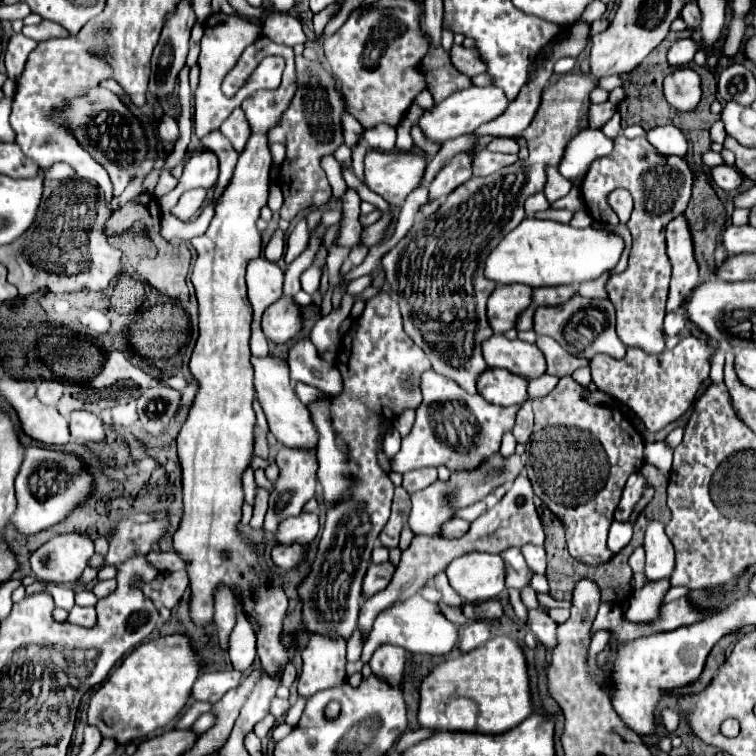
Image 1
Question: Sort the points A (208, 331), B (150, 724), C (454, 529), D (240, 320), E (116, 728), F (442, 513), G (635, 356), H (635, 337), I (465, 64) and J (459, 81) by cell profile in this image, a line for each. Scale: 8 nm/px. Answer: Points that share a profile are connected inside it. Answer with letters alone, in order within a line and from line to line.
A D
B E
C
F
G
H
I
J

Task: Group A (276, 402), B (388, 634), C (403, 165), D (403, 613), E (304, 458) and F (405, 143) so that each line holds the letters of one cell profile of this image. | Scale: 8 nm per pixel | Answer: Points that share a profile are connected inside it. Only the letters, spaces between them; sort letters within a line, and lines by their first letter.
A
B D
C
E
F

